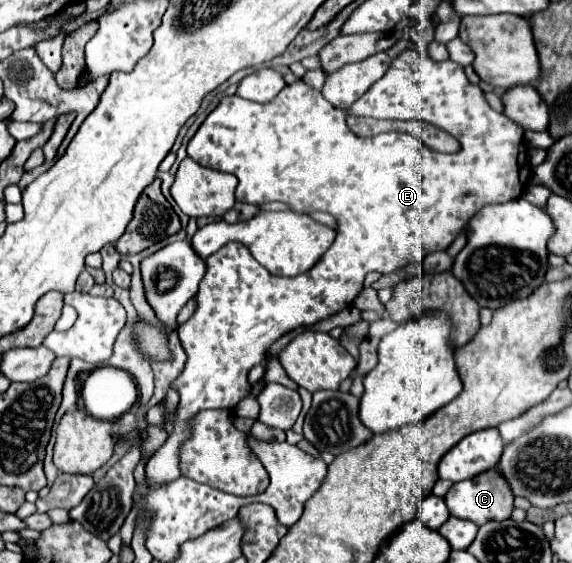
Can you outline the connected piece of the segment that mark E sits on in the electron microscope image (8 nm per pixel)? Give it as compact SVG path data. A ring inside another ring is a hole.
M418 45L418 49L408 49L404 51L402 55L396 57L396 61L392 61L392 67L388 69L388 73L378 79L350 109L338 109L338 107L332 107L320 91L314 91L312 87L308 87L304 81L298 81L294 85L286 85L280 95L270 101L270 103L254 103L254 101L248 101L248 99L242 99L238 95L232 95L232 97L224 97L220 101L220 105L206 117L206 121L200 125L200 129L196 131L196 135L190 139L188 143L188 155L204 165L204 167L210 167L210 169L216 169L216 171L226 171L226 173L232 173L238 177L238 197L246 197L248 203L256 203L256 205L262 205L262 203L268 203L268 201L284 201L288 205L292 205L294 211L298 213L308 214L310 212L322 211L330 213L334 219L336 219L336 239L332 243L332 247L324 253L324 257L306 273L298 275L298 277L276 277L272 273L268 273L260 263L256 263L256 259L252 255L212 255L206 259L206 275L202 279L202 285L200 285L200 291L198 291L198 307L194 311L194 315L182 323L178 327L178 337L180 337L180 343L188 355L188 361L186 361L186 367L184 371L180 373L180 377L172 383L172 387L178 389L180 393L180 409L178 409L178 421L176 421L176 427L174 427L174 433L168 437L168 441L158 449L158 453L146 463L146 477L148 477L148 485L152 489L158 489L158 487L164 487L164 483L170 483L174 479L180 477L180 469L178 469L178 449L182 445L182 441L190 435L188 431L188 425L184 421L188 421L194 413L198 413L200 409L220 409L220 407L236 407L236 403L248 395L250 391L250 383L246 379L248 371L258 365L258 363L264 363L266 361L266 351L268 347L280 339L284 333L300 327L300 325L314 325L334 313L338 313L340 309L344 309L346 305L350 305L354 301L354 297L362 291L362 285L364 285L364 277L368 271L380 271L380 273L392 273L396 271L398 267L406 265L406 263L422 263L424 257L432 251L438 251L438 249L448 249L450 243L456 239L456 235L460 233L460 229L470 221L470 217L480 211L484 205L492 205L492 203L506 203L506 201L512 201L516 197L522 195L522 189L526 187L528 183L528 153L526 153L526 143L524 143L524 129L514 123L512 119L508 119L506 115L502 113L496 113L486 97L484 97L484 91L478 87L478 85L472 85L466 75L464 75L464 67L460 67L458 63L454 61L442 61L442 63L436 63L428 57L428 51L426 51L426 45ZM348 115L354 115L354 117L374 117L374 119L419 119L434 125L439 129L448 131L450 135L454 135L462 149L458 153L438 153L438 151L432 151L430 147L426 147L418 137L412 137L412 135L406 135L406 133L380 133L376 137L358 137L356 133L350 131L350 127L346 125L346 119Z

